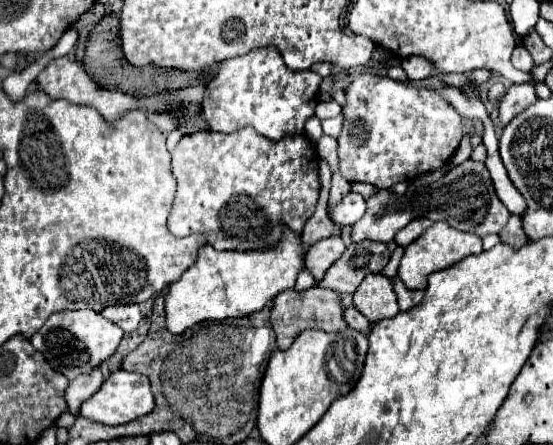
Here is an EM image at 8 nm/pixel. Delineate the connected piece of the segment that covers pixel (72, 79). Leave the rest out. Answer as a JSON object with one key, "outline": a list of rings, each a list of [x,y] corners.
{"outline":[[[54,59],[40,75],[38,75],[38,85],[52,97],[52,99],[66,99],[70,103],[82,103],[82,105],[90,105],[94,109],[100,111],[100,115],[108,121],[120,117],[122,113],[130,111],[136,107],[136,99],[132,95],[120,93],[120,91],[110,91],[110,89],[102,89],[98,87],[90,75],[82,69],[82,65],[78,61],[68,61],[68,59]]]}

